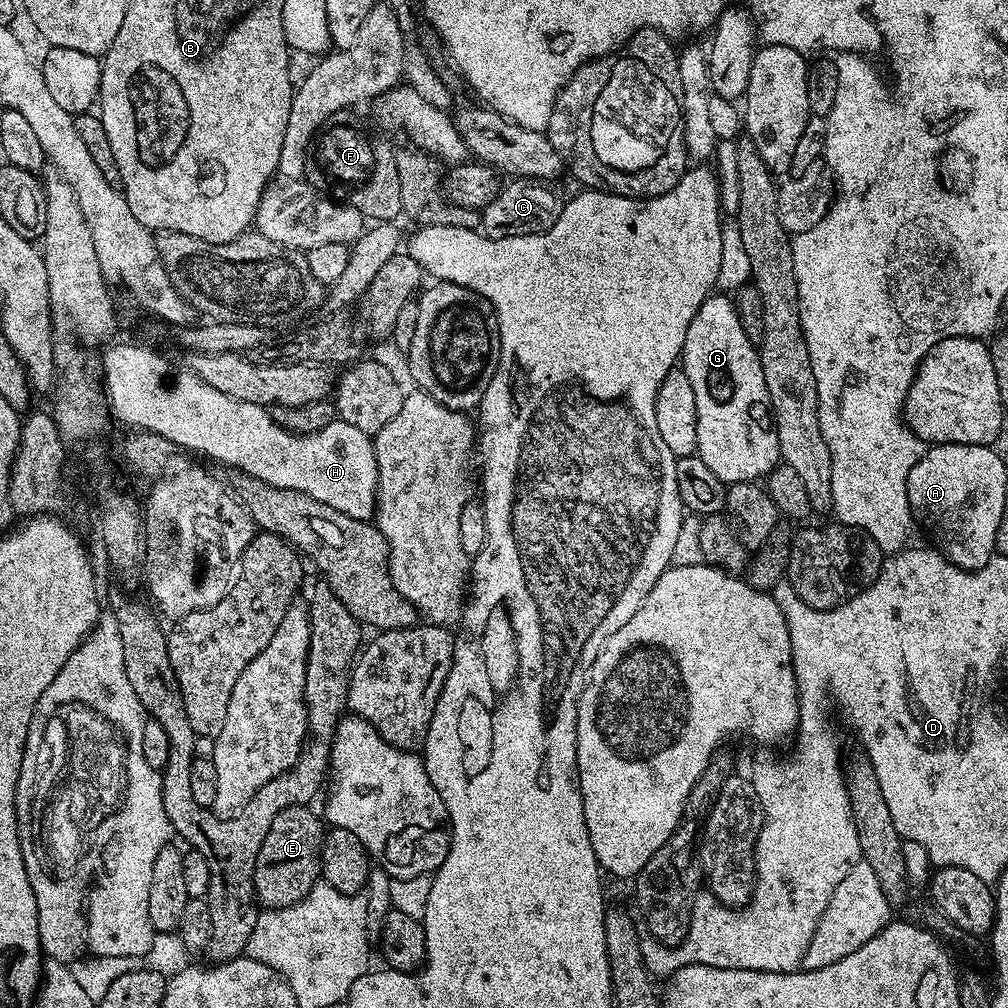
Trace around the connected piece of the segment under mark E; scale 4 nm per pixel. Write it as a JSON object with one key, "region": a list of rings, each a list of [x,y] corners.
{"region":[[[308,806],[287,808],[274,818],[274,822],[270,822],[266,842],[262,842],[262,850],[258,850],[254,866],[256,899],[265,909],[294,906],[306,898],[309,890],[321,879],[320,851],[326,828],[321,817],[316,817],[312,810]]]}

